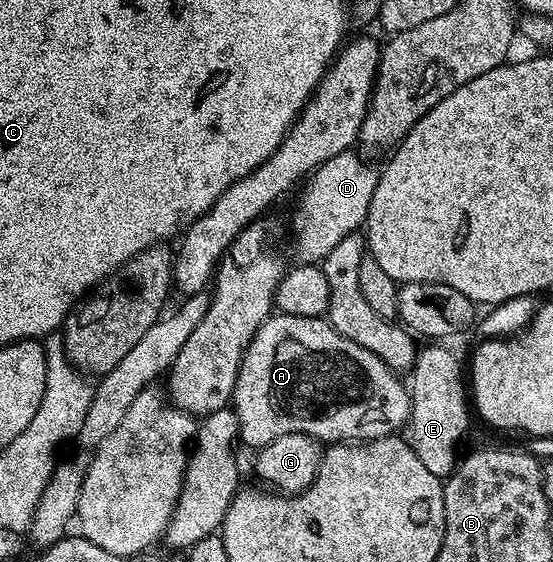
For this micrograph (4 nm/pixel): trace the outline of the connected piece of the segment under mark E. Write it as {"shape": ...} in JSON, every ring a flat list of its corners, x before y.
{"shape":[[425,344,418,349,417,359,413,362,413,369,407,378,407,386,409,391,409,397,411,399,409,403,409,421,407,423,407,431,409,430,409,434,407,433,407,441,409,447,413,449,415,452,415,456,419,456,419,460,423,465,427,468,427,472,431,472,434,474,436,478,446,479,450,474,453,473,453,469,456,468,457,463,459,461,459,453,457,454,457,445,461,442,461,437,465,434,465,429,469,426,469,410,471,414,471,406,467,401,467,382,461,379,461,362,456,358,455,355,452,354,451,351,448,350,448,345,445,344]]}

